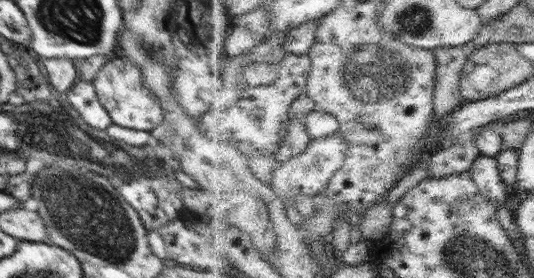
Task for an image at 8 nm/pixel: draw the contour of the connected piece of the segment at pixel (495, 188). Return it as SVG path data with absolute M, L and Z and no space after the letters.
M481 154L475 161L472 169L473 177L478 182L479 189L483 190L490 203L496 207L502 206L509 198L509 188L503 179L500 162L497 157Z

